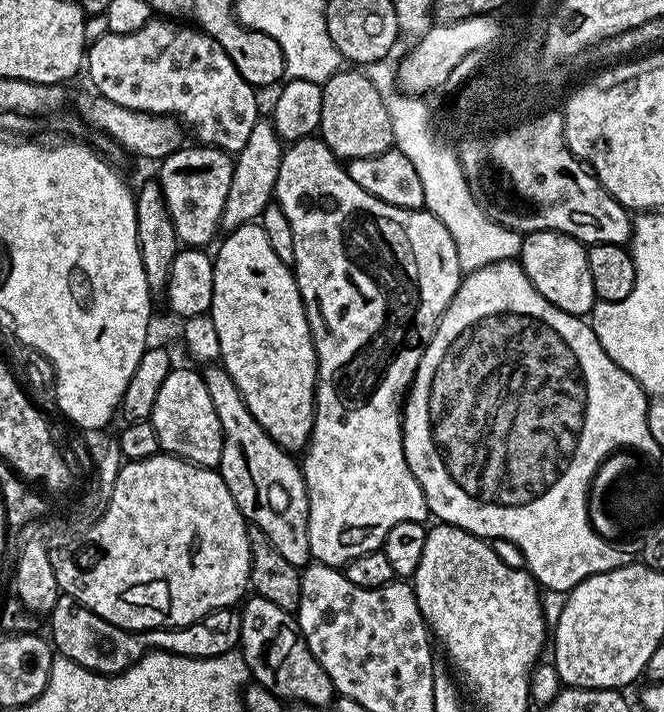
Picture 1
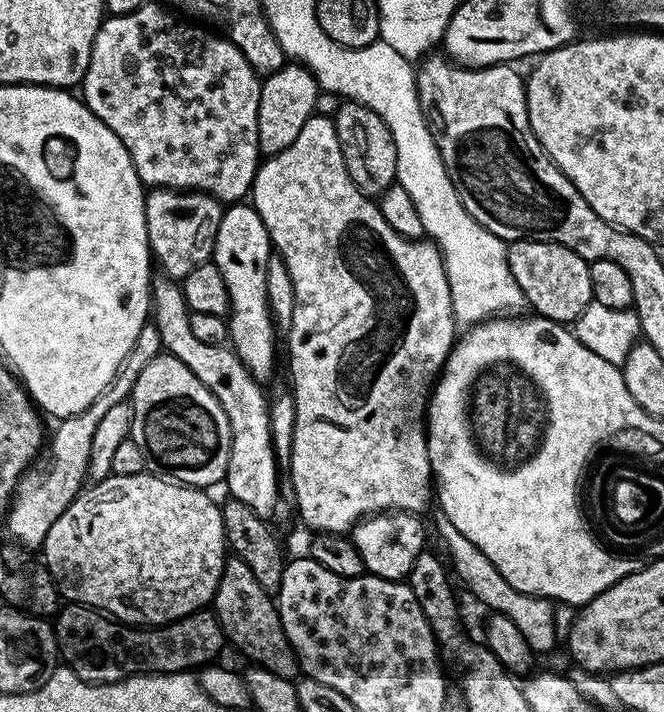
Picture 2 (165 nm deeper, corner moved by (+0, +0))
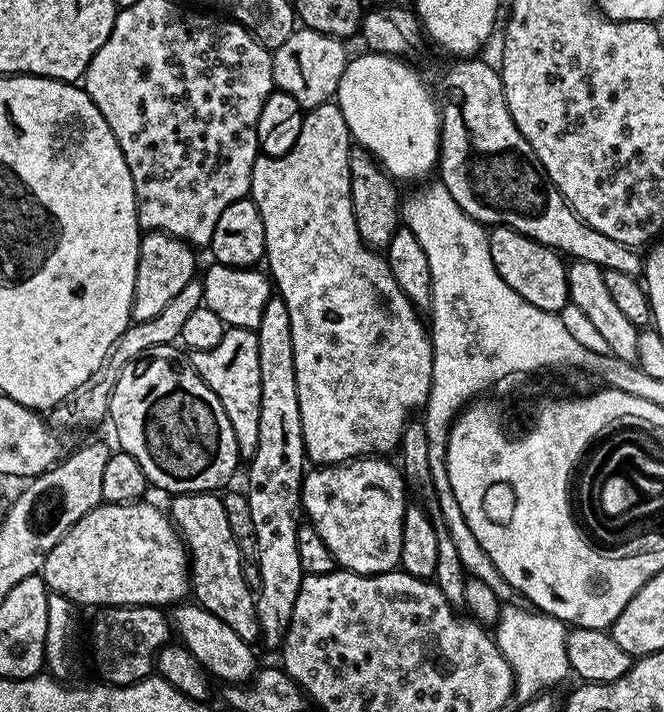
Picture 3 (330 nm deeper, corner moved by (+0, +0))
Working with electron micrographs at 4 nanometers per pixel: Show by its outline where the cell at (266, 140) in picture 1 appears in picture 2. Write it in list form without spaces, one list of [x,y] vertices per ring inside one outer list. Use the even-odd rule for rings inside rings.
[[[288,62],[278,71],[263,77],[258,102],[258,142],[265,157],[277,156],[286,150],[286,146],[290,146],[290,142],[294,142],[294,138],[298,138],[298,134],[302,134],[302,126],[306,126],[316,111],[317,93],[315,78],[302,64]]]

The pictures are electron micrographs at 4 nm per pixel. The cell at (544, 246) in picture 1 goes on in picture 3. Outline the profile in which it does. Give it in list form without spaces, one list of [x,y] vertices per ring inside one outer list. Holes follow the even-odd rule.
[[[504,224],[495,225],[488,232],[488,245],[494,270],[498,270],[502,282],[506,282],[510,290],[522,294],[522,298],[526,298],[530,306],[559,314],[570,303],[566,260],[555,248],[547,248],[542,242],[513,228],[507,228]]]

